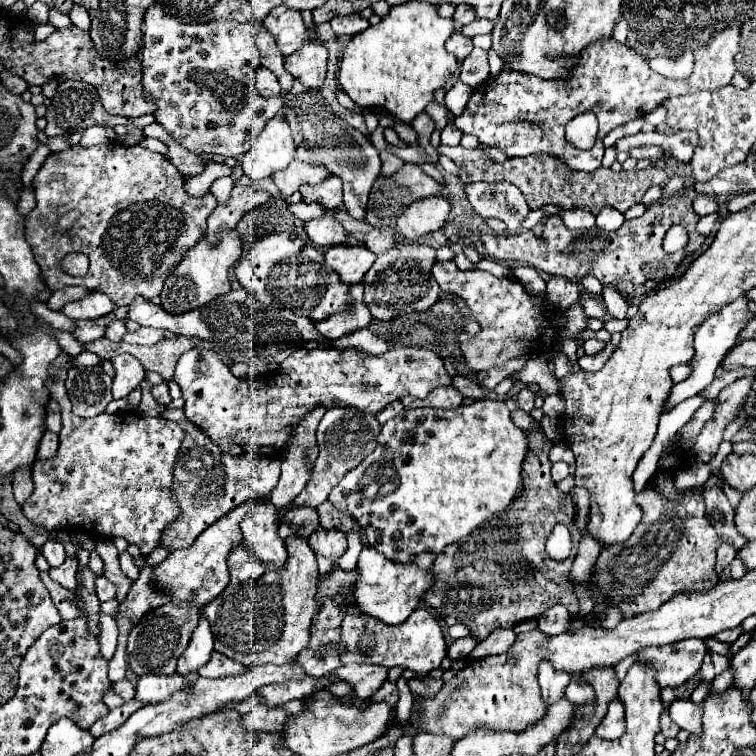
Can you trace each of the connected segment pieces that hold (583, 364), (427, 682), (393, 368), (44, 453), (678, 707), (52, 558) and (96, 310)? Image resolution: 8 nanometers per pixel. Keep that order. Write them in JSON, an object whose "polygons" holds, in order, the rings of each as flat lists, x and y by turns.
{"polygons":[[[609,343,607,349,605,349,601,355,595,355,595,357,583,355,583,357,579,357,579,367,581,367,581,371,585,371,585,373,597,373,597,371,607,363,607,359,611,357,611,353,613,353,613,345]],[[411,679,409,681,409,689,413,697,421,697,421,699,431,699,433,695,437,695,441,687,443,687,443,681,433,681,433,679]],[[391,347,387,353,375,357,359,349,299,349,295,355,287,357,269,377,259,377,255,381,235,379,229,371,229,365,221,363,215,351,209,349,193,349,181,355,175,377,181,387,187,413,185,417,195,423,223,453,243,455,243,453,261,453,261,455,279,455,285,451,295,427,299,421,317,405,325,409,331,407,355,407,365,413,377,415,389,403,403,399,405,395,427,397,429,391,439,385,451,385,451,377,445,371,443,359,439,359,431,349,423,347]],[[45,431,39,443,39,451,37,451,37,459,51,459,57,453,59,447,59,437,51,431]],[[677,699,669,705,667,711,673,723,687,733,701,731,701,705,695,705,691,699]],[[47,539,47,541,43,543,41,555,47,559,47,563,49,563,51,567,57,567,57,565,61,565,61,563,65,561,65,549,63,549,63,545,61,545,59,541,55,541,55,539]],[[89,293,89,297,67,303,61,311,71,319,97,319,101,315,107,315,113,309,115,309,115,305,107,295]]]}

